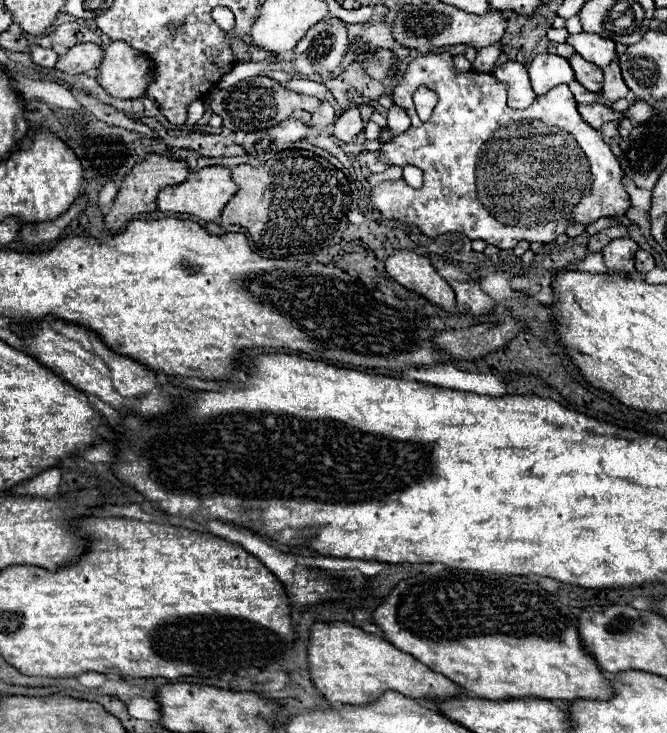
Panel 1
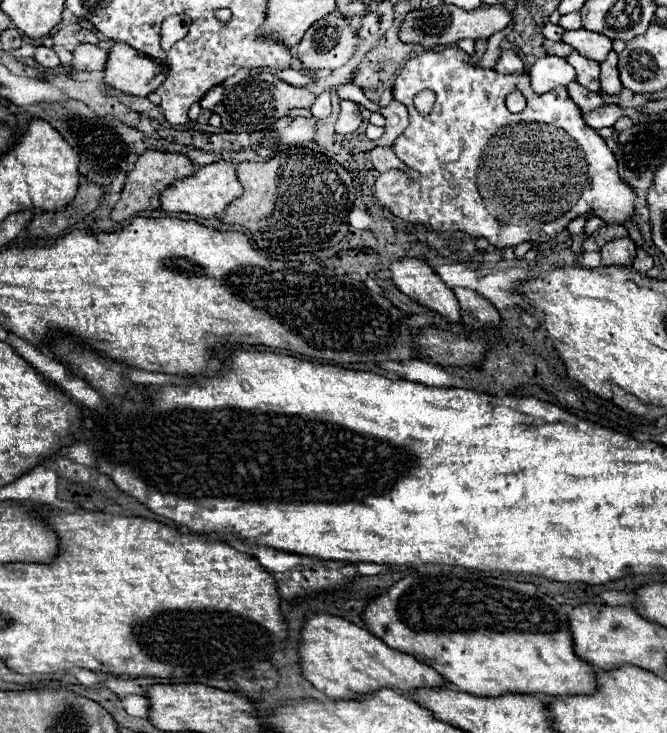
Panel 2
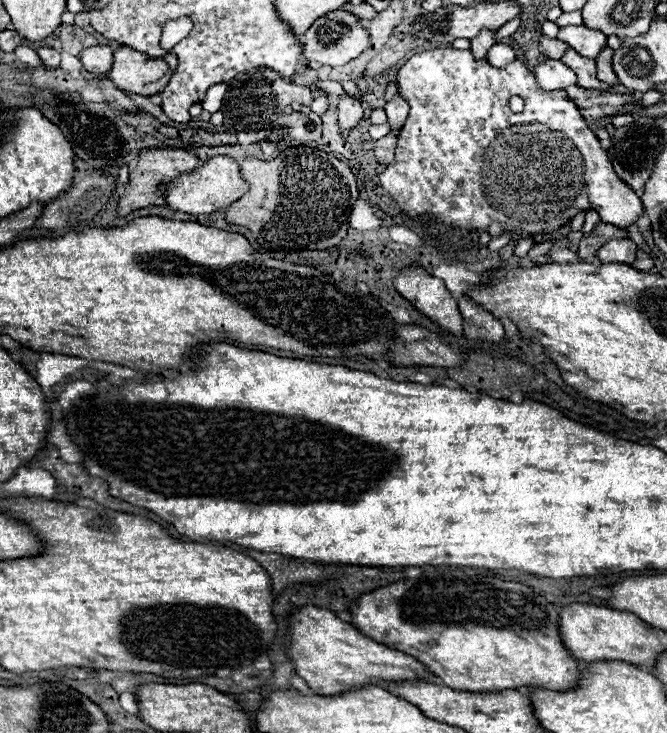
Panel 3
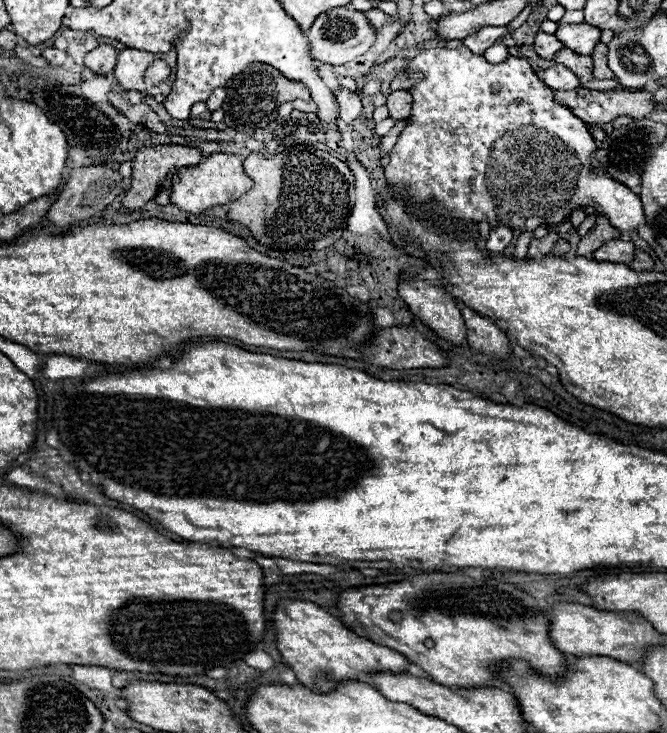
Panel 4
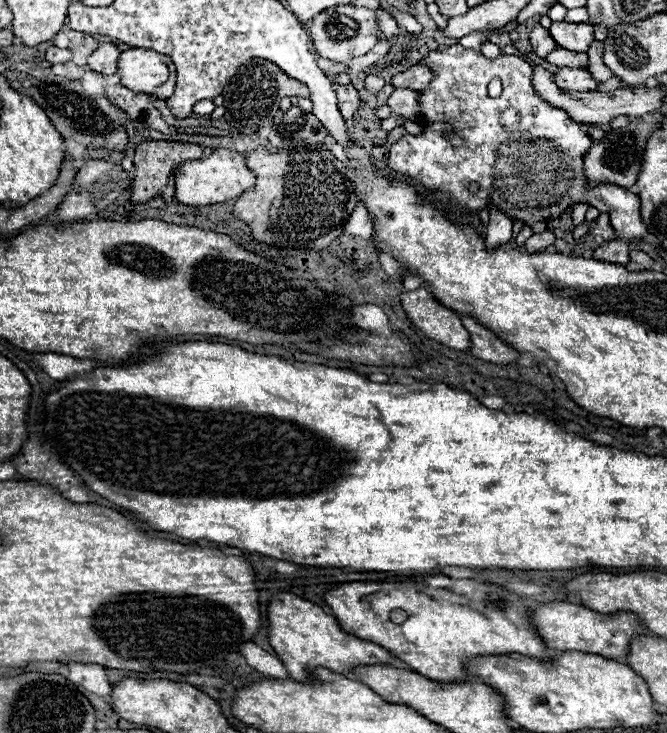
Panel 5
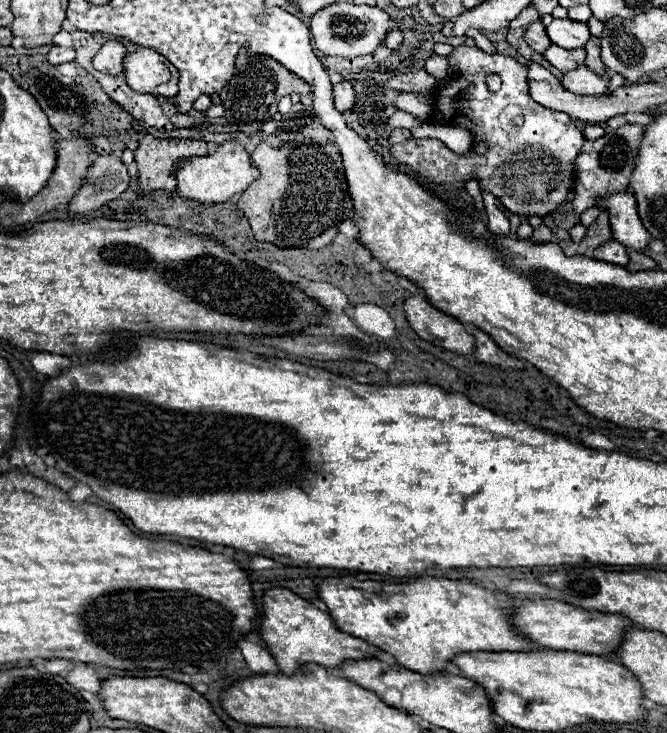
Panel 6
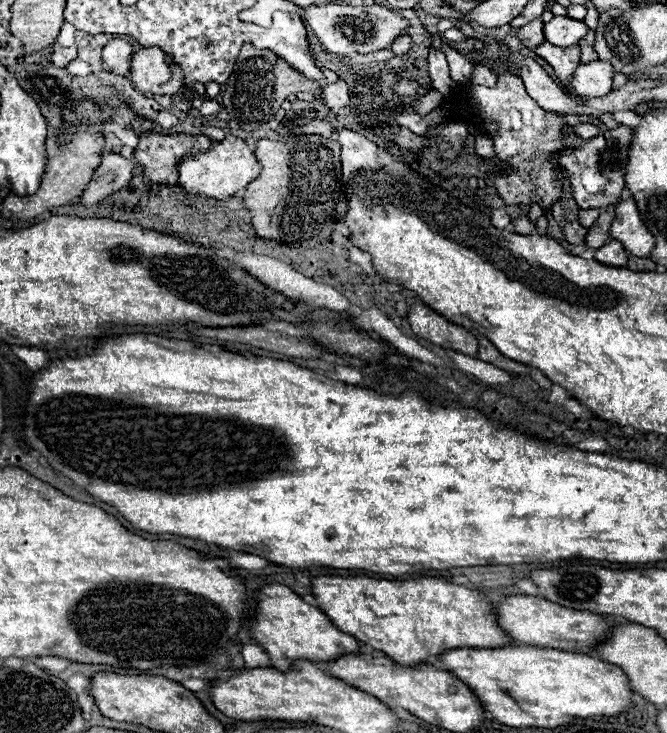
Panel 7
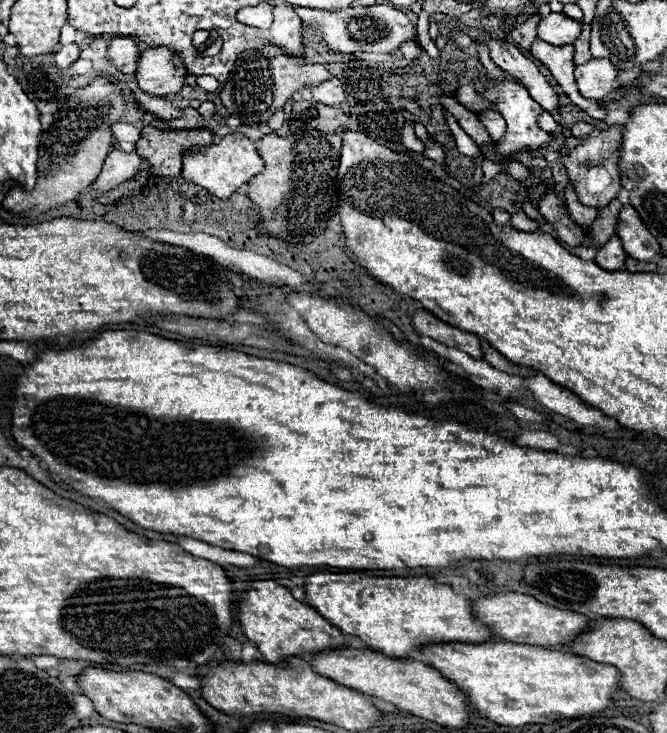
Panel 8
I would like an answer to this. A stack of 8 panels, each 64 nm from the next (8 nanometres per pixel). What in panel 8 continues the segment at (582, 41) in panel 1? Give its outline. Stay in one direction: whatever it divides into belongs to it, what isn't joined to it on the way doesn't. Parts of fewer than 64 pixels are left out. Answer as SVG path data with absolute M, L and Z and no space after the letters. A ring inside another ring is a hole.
M550 12L548 16L540 18L538 26L536 26L536 34L540 40L554 44L554 46L564 46L564 44L572 44L572 40L576 40L576 36L580 34L582 24L564 16L564 14L556 14Z

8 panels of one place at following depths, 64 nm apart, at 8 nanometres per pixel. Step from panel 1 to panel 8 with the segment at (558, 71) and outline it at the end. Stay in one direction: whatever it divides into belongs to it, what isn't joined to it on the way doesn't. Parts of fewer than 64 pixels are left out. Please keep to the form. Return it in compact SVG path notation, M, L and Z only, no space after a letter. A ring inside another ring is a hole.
M588 60L582 66L576 66L574 70L580 94L584 98L600 100L608 96L610 92L620 88L620 82L616 80L618 68L610 60Z

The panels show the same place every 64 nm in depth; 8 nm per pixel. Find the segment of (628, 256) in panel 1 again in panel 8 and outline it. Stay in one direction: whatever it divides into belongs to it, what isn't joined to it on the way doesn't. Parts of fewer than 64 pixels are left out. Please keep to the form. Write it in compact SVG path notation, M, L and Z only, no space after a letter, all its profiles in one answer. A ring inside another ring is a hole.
M612 236L596 254L596 264L604 270L610 270L610 272L616 272L616 270L622 270L624 268L624 260L626 260L626 252L622 250L622 244L616 236Z

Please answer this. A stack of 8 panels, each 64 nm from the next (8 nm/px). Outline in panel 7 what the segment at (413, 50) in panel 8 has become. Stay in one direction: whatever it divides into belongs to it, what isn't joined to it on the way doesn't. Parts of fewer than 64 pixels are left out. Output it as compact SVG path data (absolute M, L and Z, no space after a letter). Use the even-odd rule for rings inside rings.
M400 36L400 38L394 40L394 44L392 44L390 50L392 50L394 54L398 54L398 56L404 56L404 54L410 52L410 48L412 48L412 40L410 40L410 36Z

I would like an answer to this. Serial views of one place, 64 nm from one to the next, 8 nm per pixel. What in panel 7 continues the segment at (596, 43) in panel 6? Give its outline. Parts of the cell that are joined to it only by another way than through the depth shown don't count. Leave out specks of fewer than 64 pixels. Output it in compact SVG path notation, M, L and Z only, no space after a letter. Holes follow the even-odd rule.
M588 30L588 34L584 36L584 40L580 40L580 62L588 64L590 60L596 60L596 52L594 52L594 30Z

